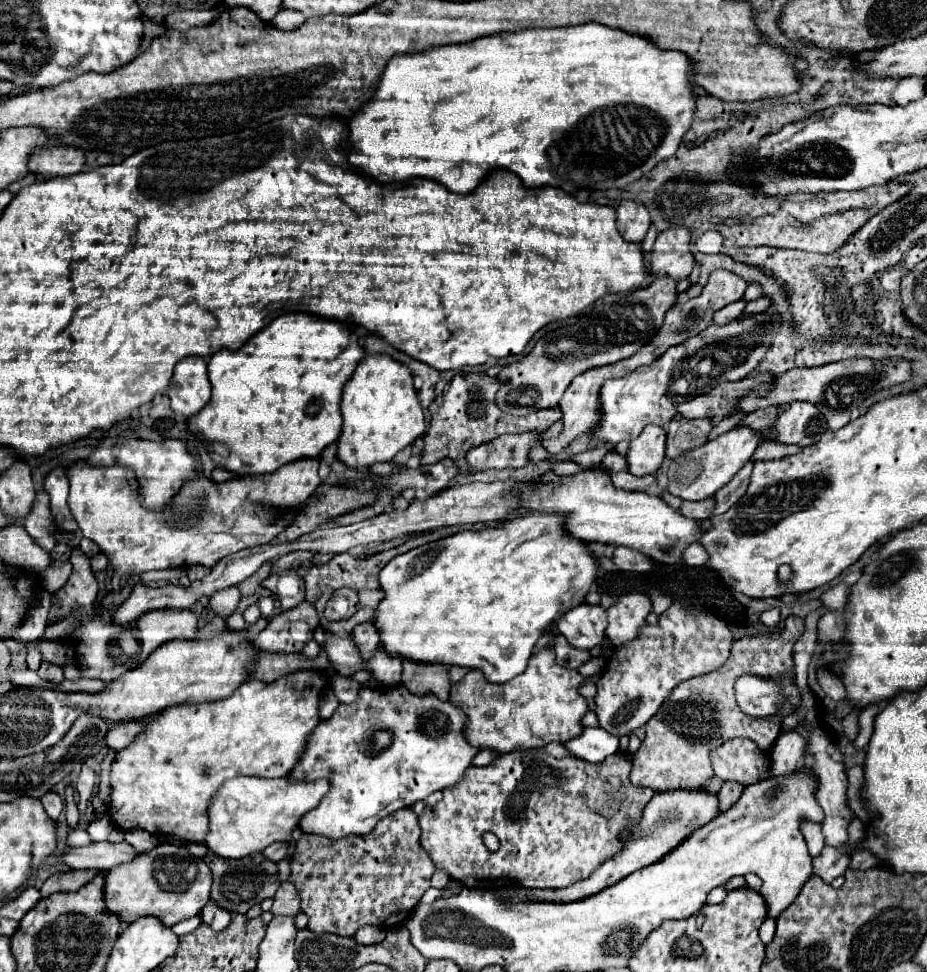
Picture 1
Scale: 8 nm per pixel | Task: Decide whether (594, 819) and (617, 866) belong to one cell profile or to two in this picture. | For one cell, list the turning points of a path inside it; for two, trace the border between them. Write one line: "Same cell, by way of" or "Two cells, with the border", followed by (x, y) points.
Two cells, with the border (591, 875), (602, 863), (612, 859), (613, 856), (617, 855), (617, 852), (621, 852), (624, 848), (624, 840), (621, 834), (624, 831), (630, 830)

